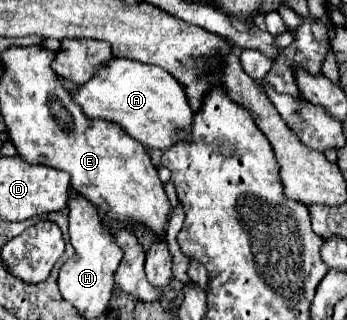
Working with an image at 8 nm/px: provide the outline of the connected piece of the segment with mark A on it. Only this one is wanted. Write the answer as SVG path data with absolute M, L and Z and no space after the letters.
M113 58L93 80L83 84L75 94L75 102L91 120L107 120L125 128L147 148L167 150L177 142L177 134L189 134L193 128L193 110L181 84L165 70L135 60Z

